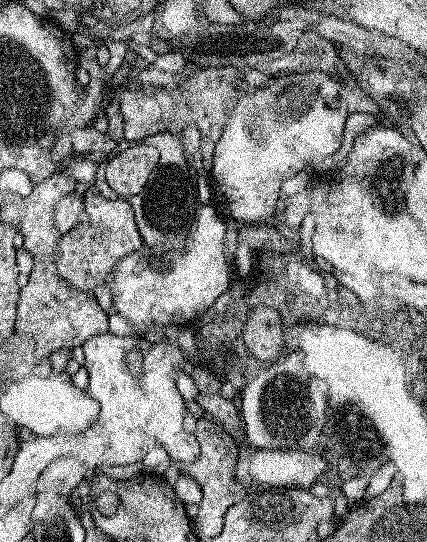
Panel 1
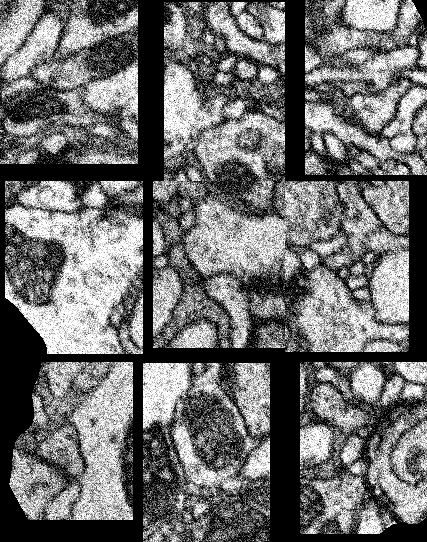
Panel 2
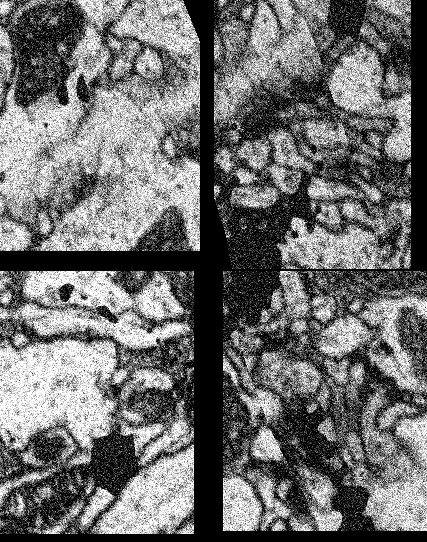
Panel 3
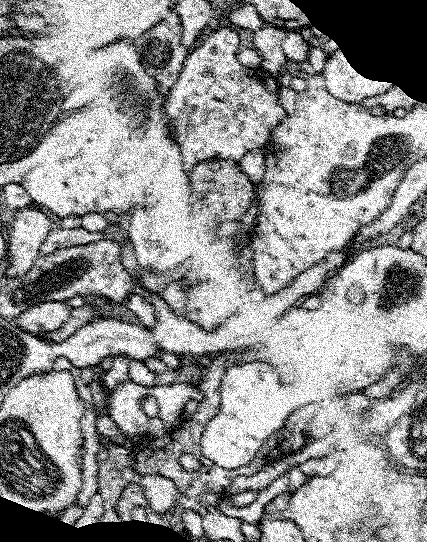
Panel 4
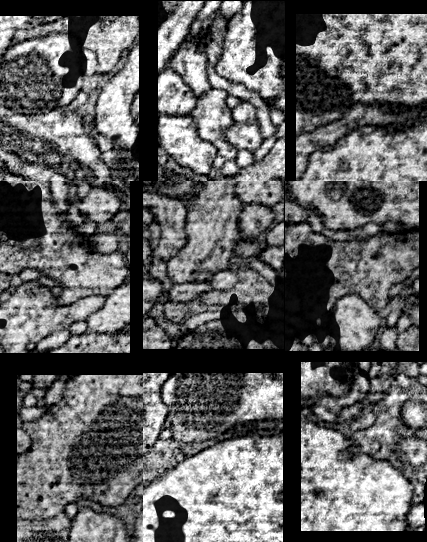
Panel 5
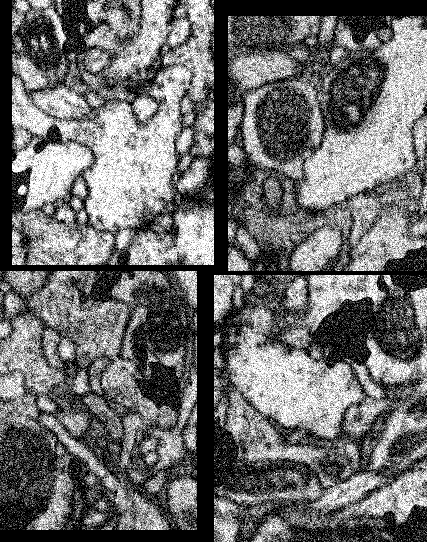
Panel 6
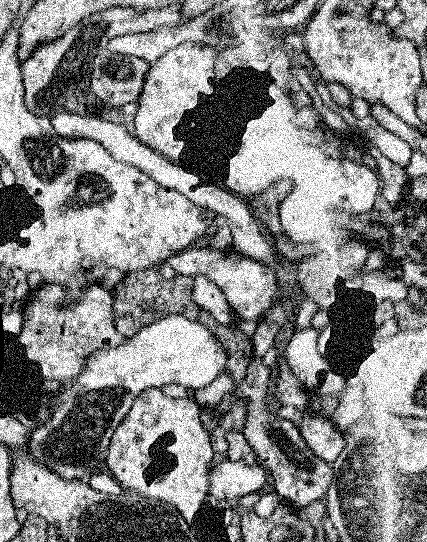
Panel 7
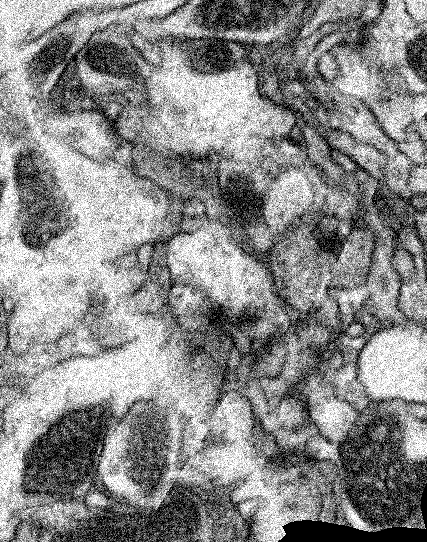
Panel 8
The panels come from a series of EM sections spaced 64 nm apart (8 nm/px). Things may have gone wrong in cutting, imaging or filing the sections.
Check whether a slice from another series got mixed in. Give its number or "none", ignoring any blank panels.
5

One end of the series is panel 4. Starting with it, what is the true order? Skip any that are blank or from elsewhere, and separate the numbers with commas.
4, 7, 3, 8, 2, 6, 1

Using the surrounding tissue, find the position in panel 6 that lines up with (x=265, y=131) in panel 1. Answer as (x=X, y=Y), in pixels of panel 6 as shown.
(x=283, y=391)

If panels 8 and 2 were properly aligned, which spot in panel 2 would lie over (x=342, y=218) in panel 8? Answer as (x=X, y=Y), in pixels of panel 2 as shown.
(x=333, y=146)

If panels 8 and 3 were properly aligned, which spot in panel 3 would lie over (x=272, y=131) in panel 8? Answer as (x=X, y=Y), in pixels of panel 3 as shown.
(x=399, y=134)

